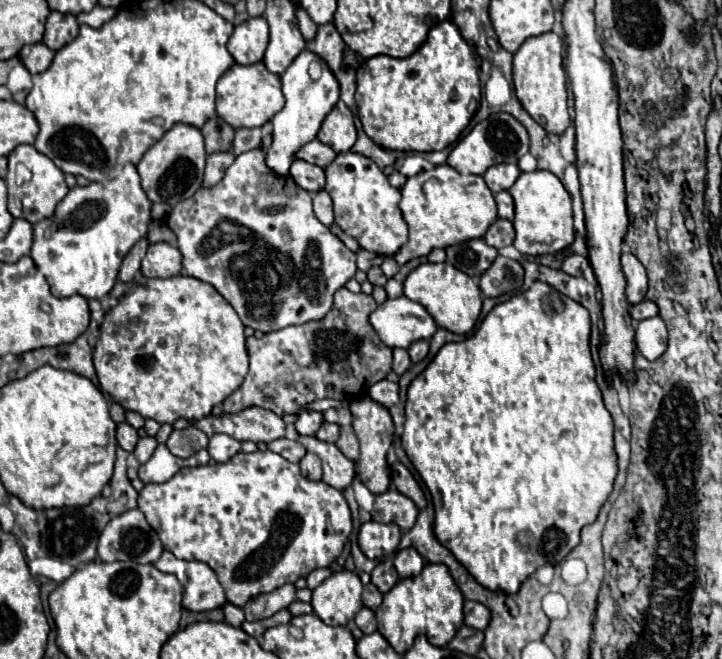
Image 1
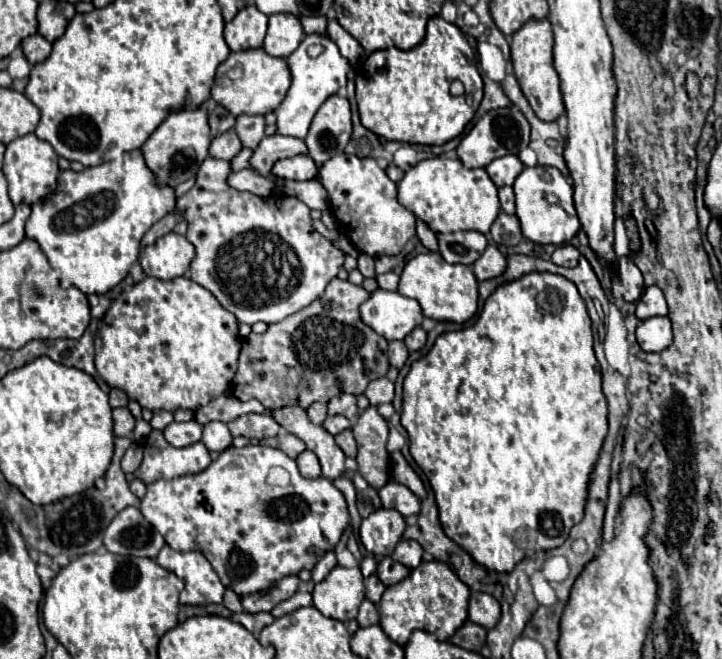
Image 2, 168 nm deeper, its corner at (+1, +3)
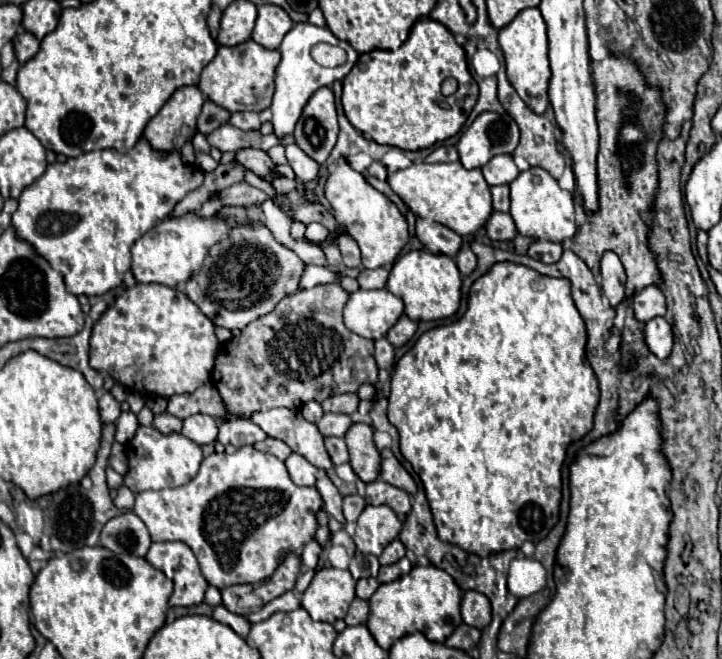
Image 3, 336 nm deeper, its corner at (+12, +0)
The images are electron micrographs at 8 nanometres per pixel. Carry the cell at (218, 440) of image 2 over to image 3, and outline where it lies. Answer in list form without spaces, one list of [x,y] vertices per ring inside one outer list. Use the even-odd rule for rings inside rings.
[[[194,414],[184,420],[182,434],[200,446],[212,444],[218,436],[218,420],[208,414]]]

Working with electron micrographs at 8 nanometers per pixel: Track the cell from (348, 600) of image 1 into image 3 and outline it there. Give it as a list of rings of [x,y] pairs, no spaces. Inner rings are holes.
[[[322,568],[316,572],[310,586],[306,588],[302,608],[314,620],[332,624],[334,620],[346,616],[350,602],[356,598],[354,586],[356,580],[348,570]]]

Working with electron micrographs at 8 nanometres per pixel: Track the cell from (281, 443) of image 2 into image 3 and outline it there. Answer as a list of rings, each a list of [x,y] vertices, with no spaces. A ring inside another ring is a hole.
[[[266,438],[266,440],[262,440],[262,442],[256,442],[256,444],[254,444],[254,448],[258,448],[260,452],[274,454],[274,456],[276,456],[276,458],[280,458],[280,460],[286,460],[286,458],[292,454],[290,446],[288,446],[288,444],[284,444],[282,440],[276,440],[276,438]]]

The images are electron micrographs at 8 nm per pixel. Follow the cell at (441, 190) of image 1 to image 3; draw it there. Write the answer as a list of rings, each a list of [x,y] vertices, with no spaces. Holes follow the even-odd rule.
[[[460,162],[412,164],[388,176],[388,184],[410,206],[410,210],[416,216],[440,222],[460,236],[472,234],[478,228],[482,228],[488,216],[492,214],[490,186],[486,184],[482,170],[466,170]]]

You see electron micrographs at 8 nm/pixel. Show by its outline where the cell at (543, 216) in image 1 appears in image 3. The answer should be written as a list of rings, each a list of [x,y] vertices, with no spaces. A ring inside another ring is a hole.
[[[530,168],[526,172],[520,172],[520,176],[510,184],[510,200],[510,214],[520,234],[550,242],[564,242],[566,238],[574,238],[576,214],[572,192],[562,190],[544,168]]]

